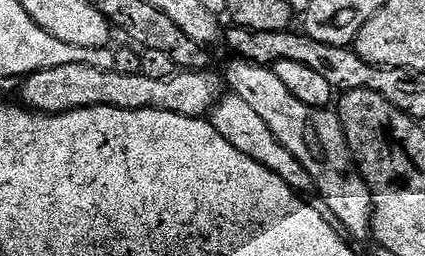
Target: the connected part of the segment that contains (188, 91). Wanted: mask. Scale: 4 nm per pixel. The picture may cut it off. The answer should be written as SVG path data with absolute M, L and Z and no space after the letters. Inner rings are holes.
M66 63L66 67L50 67L46 71L38 71L23 78L19 100L29 109L37 113L65 113L71 109L86 107L118 107L119 109L157 109L170 111L183 117L203 118L222 96L222 81L212 71L178 71L170 75L170 79L146 79L146 75L122 75L110 71L98 71L98 67L86 67L82 63Z

